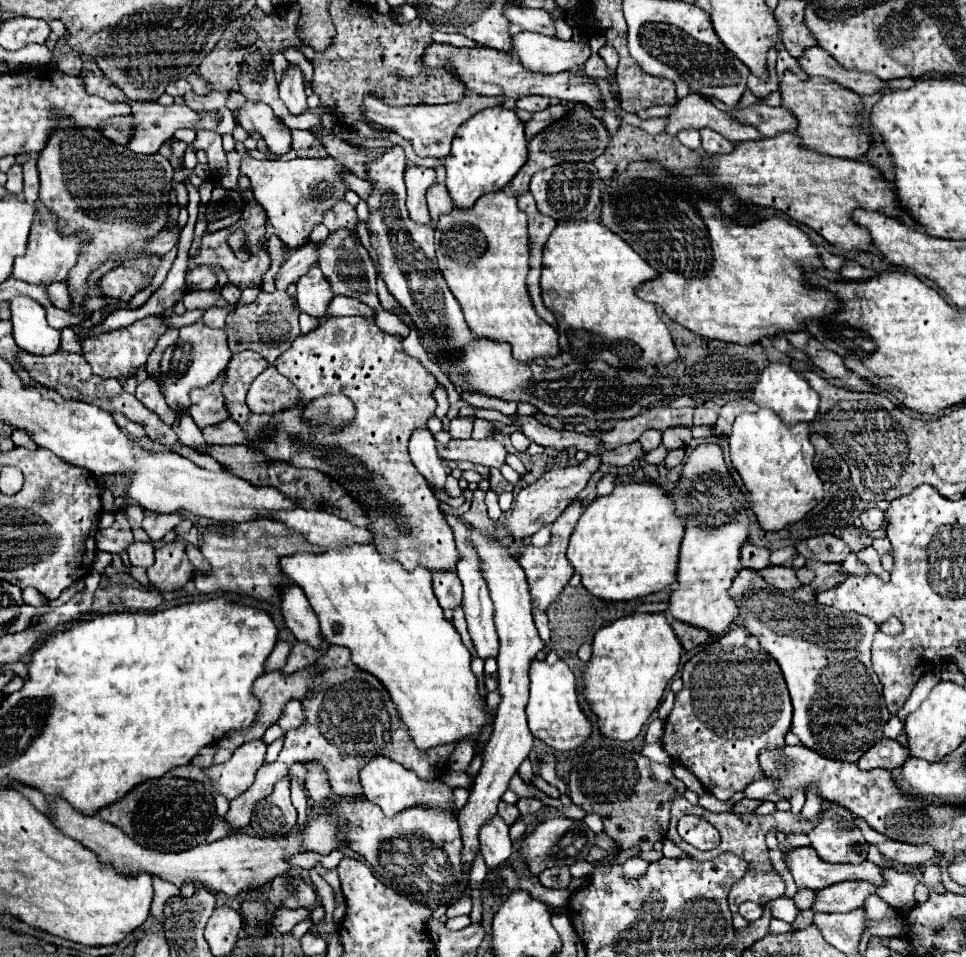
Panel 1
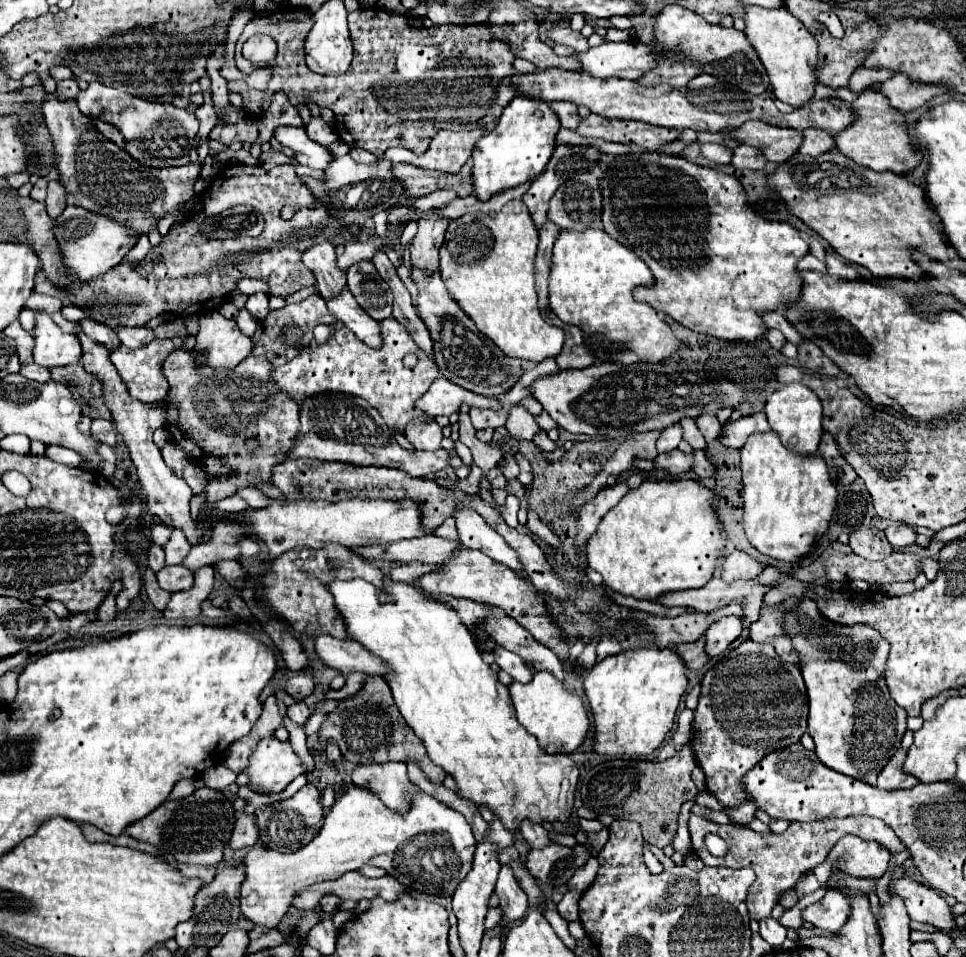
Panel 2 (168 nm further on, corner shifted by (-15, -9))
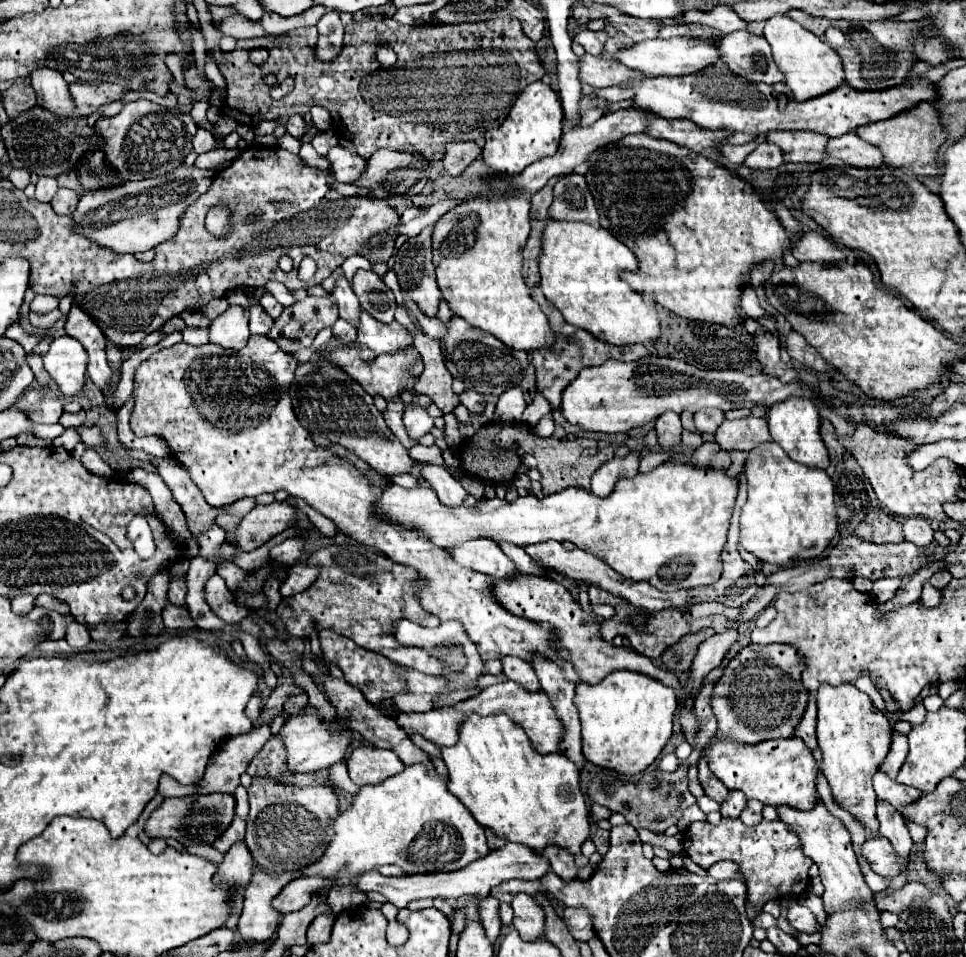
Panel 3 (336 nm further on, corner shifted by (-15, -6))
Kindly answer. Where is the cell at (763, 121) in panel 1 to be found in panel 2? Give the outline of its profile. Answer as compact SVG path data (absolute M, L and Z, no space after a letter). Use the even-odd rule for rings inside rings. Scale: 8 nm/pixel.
M805 128L803 130L803 142L799 146L801 154L817 156L817 154L829 152L831 148L835 148L835 144L827 130L821 130L821 128Z

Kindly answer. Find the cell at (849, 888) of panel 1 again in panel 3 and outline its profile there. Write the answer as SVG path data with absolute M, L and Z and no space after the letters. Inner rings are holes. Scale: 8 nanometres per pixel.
M795 903L787 911L787 921L799 933L817 933L817 927L819 927L817 921L815 921L815 917L813 917L813 913L807 907L799 905L799 903Z

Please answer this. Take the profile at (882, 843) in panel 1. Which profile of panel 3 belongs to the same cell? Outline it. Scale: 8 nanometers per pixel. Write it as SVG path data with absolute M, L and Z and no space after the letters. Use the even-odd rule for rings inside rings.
M723 817L717 825L707 821L691 823L687 829L685 853L703 869L709 869L723 859L739 863L743 875L747 877L747 897L757 909L761 909L771 899L803 895L809 885L809 867L813 863L803 855L799 837L795 837L795 833L789 831L783 821L767 819L755 827L747 827L741 819L735 817Z

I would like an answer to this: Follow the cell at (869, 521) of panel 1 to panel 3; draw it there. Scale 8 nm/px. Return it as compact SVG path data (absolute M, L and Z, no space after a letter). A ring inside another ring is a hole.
M911 517L903 523L903 533L905 539L915 543L915 545L929 545L933 541L933 529L923 517Z

